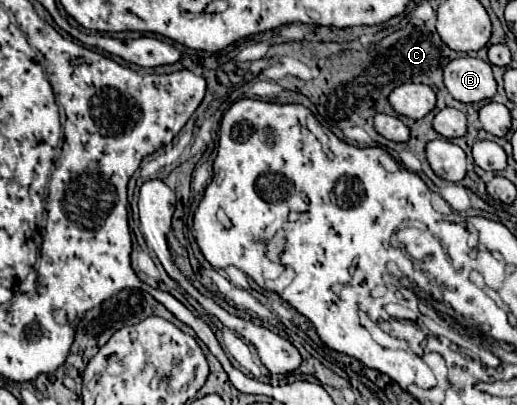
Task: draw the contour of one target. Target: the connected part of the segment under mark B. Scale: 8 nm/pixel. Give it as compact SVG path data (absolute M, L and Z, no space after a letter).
M459 57L443 69L447 91L461 103L477 103L497 93L497 83L487 61L475 57Z

